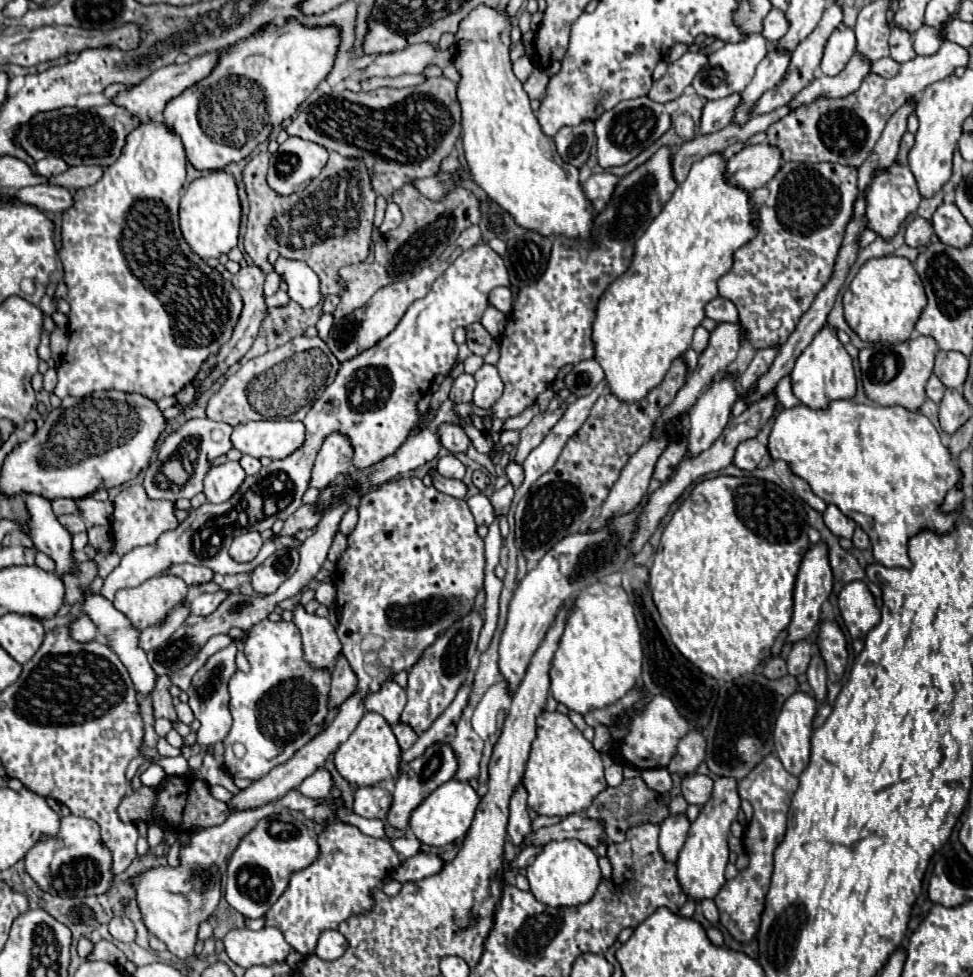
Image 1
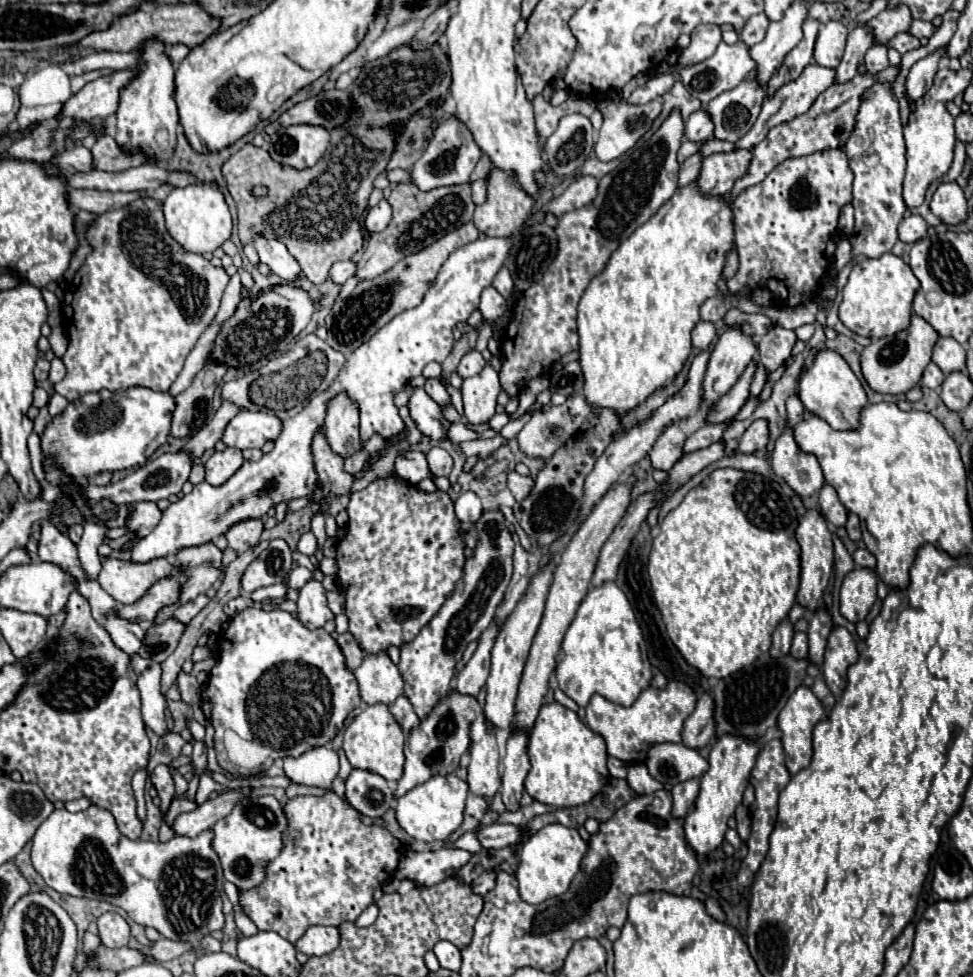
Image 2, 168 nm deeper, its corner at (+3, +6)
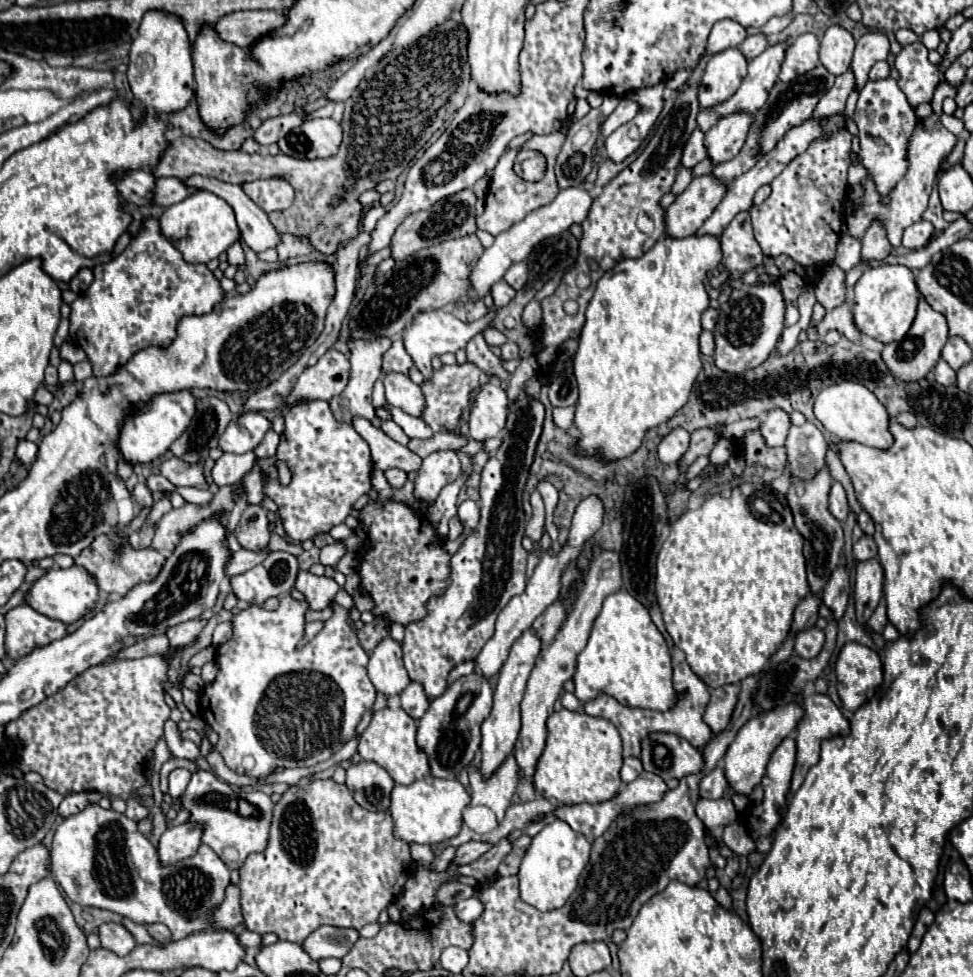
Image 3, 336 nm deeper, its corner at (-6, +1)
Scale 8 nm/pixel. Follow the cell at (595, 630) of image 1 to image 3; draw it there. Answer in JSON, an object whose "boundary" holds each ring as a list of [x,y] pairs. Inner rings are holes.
{"boundary":[[[627,591],[611,593],[603,601],[603,609],[593,623],[589,641],[585,649],[579,653],[577,671],[573,675],[573,681],[575,681],[575,695],[581,701],[589,701],[589,699],[595,699],[599,693],[605,693],[605,695],[615,697],[619,703],[627,707],[643,707],[643,709],[657,709],[657,711],[669,711],[679,701],[679,693],[673,687],[669,645],[665,637],[661,635],[661,631],[651,621],[649,611]]]}

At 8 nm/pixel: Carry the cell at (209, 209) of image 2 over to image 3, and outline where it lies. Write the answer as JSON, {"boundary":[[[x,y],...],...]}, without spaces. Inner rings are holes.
{"boundary":[[[197,191],[181,203],[167,207],[159,217],[159,227],[161,233],[171,241],[171,245],[179,249],[187,263],[211,261],[219,257],[223,251],[227,251],[239,239],[239,227],[235,223],[231,207],[209,191]]]}

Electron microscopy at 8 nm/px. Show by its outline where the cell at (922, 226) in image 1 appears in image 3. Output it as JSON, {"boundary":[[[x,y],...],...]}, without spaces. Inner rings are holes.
{"boundary":[[[917,221],[913,225],[909,225],[905,231],[903,231],[903,247],[907,249],[921,249],[927,245],[929,237],[933,235],[933,225],[929,221]]]}

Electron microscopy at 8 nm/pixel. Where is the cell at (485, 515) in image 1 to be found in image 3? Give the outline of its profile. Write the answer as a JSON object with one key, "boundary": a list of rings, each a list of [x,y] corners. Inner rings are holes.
{"boundary":[[[463,501],[463,503],[457,507],[457,515],[459,515],[463,527],[475,529],[477,523],[479,523],[479,505],[477,505],[475,501]]]}

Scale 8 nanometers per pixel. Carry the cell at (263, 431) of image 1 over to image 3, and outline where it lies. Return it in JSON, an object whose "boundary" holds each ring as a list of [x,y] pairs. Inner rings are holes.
{"boundary":[[[257,411],[241,413],[229,421],[225,433],[219,439],[219,447],[229,453],[253,451],[263,441],[263,435],[269,427],[271,421],[265,415]]]}

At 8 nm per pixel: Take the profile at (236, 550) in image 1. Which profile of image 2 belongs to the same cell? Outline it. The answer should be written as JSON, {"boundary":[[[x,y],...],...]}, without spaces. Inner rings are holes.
{"boundary":[[[246,520],[246,522],[240,522],[238,526],[232,526],[228,532],[226,532],[226,540],[228,540],[228,546],[232,550],[236,550],[238,554],[240,552],[246,552],[248,548],[252,548],[260,534],[264,530],[264,524],[262,520]]]}

